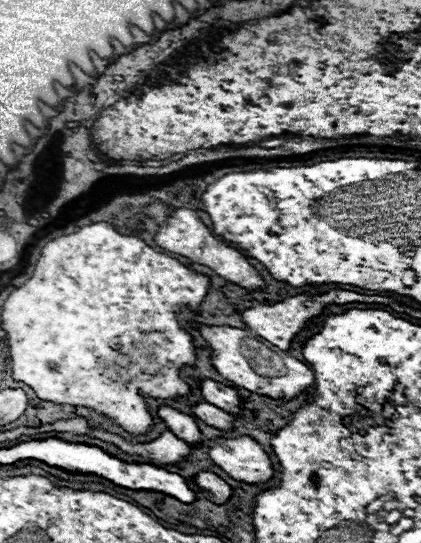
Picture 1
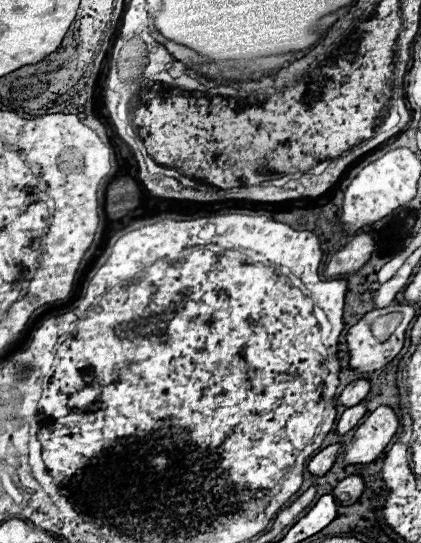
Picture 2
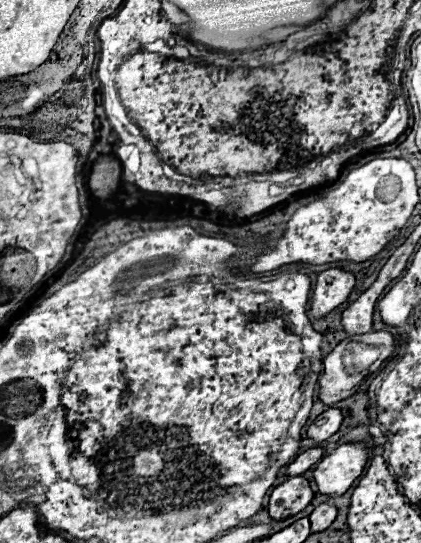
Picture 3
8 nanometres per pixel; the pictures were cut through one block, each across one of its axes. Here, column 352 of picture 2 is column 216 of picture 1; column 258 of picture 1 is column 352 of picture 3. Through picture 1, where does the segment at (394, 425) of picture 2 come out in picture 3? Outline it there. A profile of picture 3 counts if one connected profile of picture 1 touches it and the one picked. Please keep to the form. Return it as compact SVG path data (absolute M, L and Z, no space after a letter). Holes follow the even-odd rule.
M358 442L338 446L334 452L324 456L312 472L318 492L326 496L342 496L362 474L368 454L368 446Z

